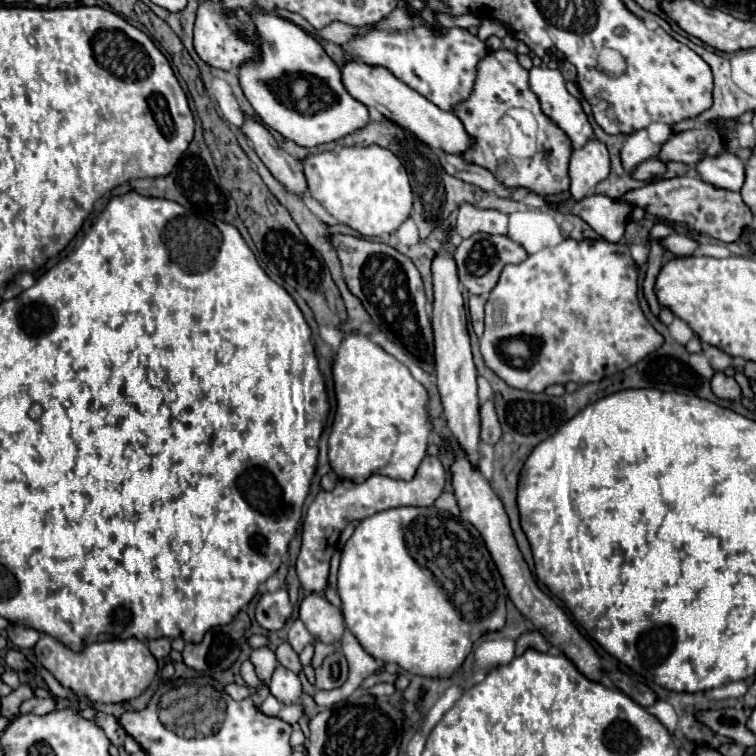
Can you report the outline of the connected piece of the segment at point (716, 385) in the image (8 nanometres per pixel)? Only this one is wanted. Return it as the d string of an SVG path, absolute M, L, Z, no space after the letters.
M716 372L710 380L710 386L712 386L712 392L724 400L740 400L740 396L742 396L736 380L726 376L724 372Z

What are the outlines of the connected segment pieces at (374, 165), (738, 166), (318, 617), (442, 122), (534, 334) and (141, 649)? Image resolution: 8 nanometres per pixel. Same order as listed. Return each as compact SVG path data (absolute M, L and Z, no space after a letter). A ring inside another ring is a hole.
M348 146L332 152L310 154L304 160L308 190L338 224L350 226L366 238L392 234L412 212L410 178L396 154L382 146Z
M730 152L718 156L706 156L696 164L698 178L714 188L740 190L744 182L744 164Z
M308 594L300 604L300 620L314 636L324 644L336 644L344 632L342 612L332 606L322 594Z
M352 60L342 68L342 80L344 80L344 86L348 88L348 92L356 100L360 100L366 106L374 106L388 120L396 122L402 128L408 128L424 144L428 144L434 150L462 156L474 144L474 138L464 130L464 126L456 118L456 114L436 108L430 100L420 96L416 90L408 88L404 82L400 82L396 76L392 76L392 72L388 72L386 68L372 68L368 64Z
M566 238L560 244L556 244L554 248L540 250L540 252L528 256L524 262L508 264L508 268L504 268L496 288L490 292L488 302L486 302L486 330L484 330L484 336L480 338L480 352L484 356L486 366L490 370L494 370L494 374L500 376L508 386L518 388L518 390L526 390L526 392L544 392L552 384L598 382L598 380L606 378L606 376L614 374L618 370L618 366L622 366L622 370L624 370L624 368L640 362L644 356L658 350L662 344L664 344L664 336L654 330L654 326L646 320L644 312L640 310L640 302L638 302L638 270L636 270L634 258L630 256L628 244L624 240L612 244L612 242L606 242L606 240L580 240L578 242L578 240Z
M42 634L34 646L34 654L38 662L50 670L64 688L70 688L76 694L84 694L94 702L124 702L136 698L148 688L158 670L156 658L138 638L92 642L84 644L80 652L74 652L56 638Z

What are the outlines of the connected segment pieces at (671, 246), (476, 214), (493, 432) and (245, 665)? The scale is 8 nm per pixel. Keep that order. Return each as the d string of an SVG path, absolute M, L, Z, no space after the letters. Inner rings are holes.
M672 234L662 240L662 248L672 252L674 256L692 256L692 252L698 248L698 242L682 234Z
M460 204L456 232L462 238L470 238L476 232L506 234L506 230L508 230L508 216L506 214L502 214L498 210L476 208L472 204Z
M488 398L484 404L480 404L480 440L486 444L496 444L500 436L502 430L494 408L494 398Z
M246 660L241 665L241 676L250 688L257 689L259 685L261 684L261 681L256 675L256 672L254 670L253 664L250 662L250 660Z

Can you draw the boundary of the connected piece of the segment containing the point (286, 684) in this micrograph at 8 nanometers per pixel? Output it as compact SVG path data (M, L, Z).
M280 664L276 666L276 670L268 682L268 688L282 704L294 704L294 702L298 702L298 698L302 694L302 684L300 684L298 674L290 672L288 668L284 668Z

